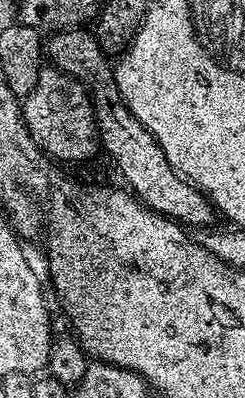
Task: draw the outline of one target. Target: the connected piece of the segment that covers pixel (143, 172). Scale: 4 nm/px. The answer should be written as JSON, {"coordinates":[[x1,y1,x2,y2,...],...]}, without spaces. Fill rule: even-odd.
{"coordinates":[[85,28,63,30,52,35,53,38,44,43,43,50,54,67,71,74,87,83,87,89,93,100,95,111,95,125,99,135,99,146,102,151,109,153,111,161,117,165,119,173,125,177,124,185,144,205,157,214,164,214,182,227,197,226,209,228,214,225,213,214,215,207,202,190,198,190,188,178,181,177,167,160,163,148,135,120,135,116,121,101,121,93,117,91,117,84,113,81,113,72,107,55,97,43,96,33]]}

